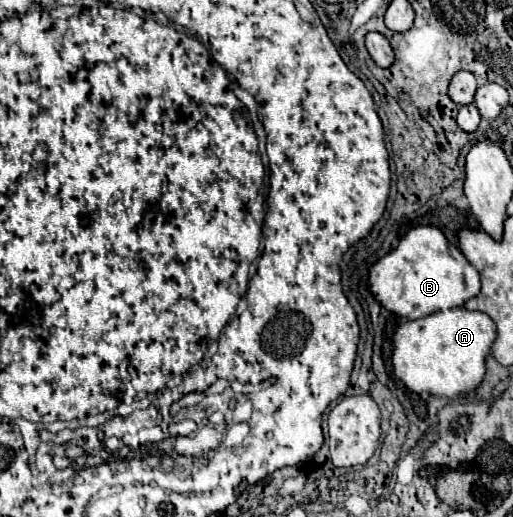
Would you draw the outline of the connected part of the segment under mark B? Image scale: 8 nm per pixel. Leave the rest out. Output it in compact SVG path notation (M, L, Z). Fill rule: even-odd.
M419 225L411 229L397 249L371 267L369 283L375 299L387 311L411 321L435 311L463 307L481 291L477 269L473 269L459 247L449 243L449 239L433 225Z

